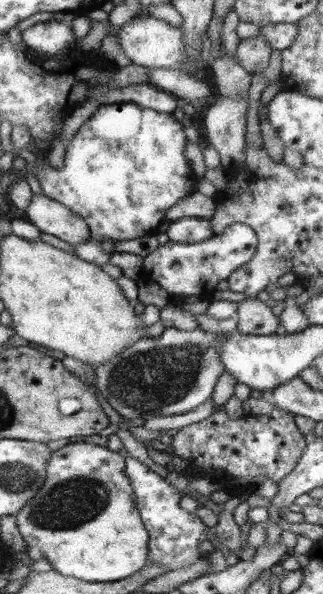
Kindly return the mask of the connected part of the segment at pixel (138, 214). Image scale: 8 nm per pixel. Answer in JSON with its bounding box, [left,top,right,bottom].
[36,102,197,243]

